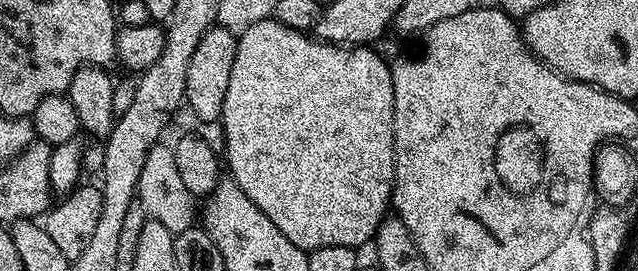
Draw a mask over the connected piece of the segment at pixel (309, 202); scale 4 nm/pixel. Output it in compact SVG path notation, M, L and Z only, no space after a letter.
M275 17L258 21L241 31L236 41L236 56L230 69L230 89L224 102L224 151L226 167L230 177L282 229L282 233L294 245L298 245L307 253L322 245L346 245L357 249L363 248L363 243L371 244L378 228L384 222L390 211L392 202L392 182L396 176L396 158L394 157L394 85L392 84L392 69L389 60L384 60L378 52L372 51L368 45L337 45L326 43L303 31L295 31L282 25Z

